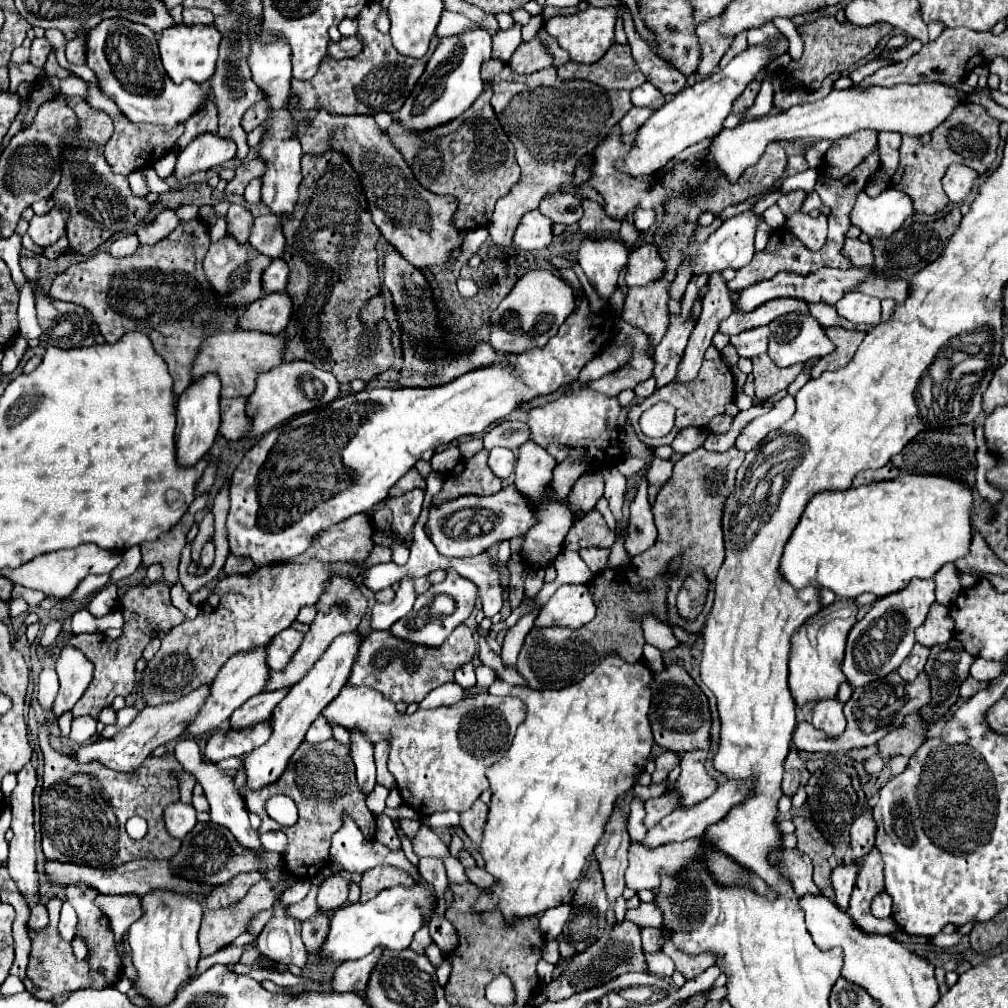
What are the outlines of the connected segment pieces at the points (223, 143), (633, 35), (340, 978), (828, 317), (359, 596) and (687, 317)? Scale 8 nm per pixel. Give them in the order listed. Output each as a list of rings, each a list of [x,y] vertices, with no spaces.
[[[217,133],[197,135],[177,157],[175,177],[187,177],[195,171],[209,171],[231,161],[237,153],[237,145],[231,139]]]
[[[627,7],[623,9],[623,21],[625,21],[625,33],[629,39],[629,47],[633,51],[633,59],[639,65],[641,71],[647,73],[647,81],[651,81],[663,95],[675,95],[679,93],[685,85],[687,85],[687,77],[679,75],[679,71],[675,67],[671,67],[671,63],[659,59],[657,55],[653,55],[649,51],[649,47],[645,45],[645,41],[637,35],[635,27],[633,27],[633,19]]]
[[[375,949],[371,955],[357,959],[357,961],[347,961],[341,963],[331,979],[331,989],[335,993],[357,993],[361,995],[361,991],[365,991],[367,987],[367,979],[371,975],[371,967],[375,967],[375,959],[379,957],[379,953],[383,953],[383,949]]]
[[[808,302],[809,313],[815,319],[819,319],[823,323],[823,327],[831,327],[831,325],[841,325],[841,327],[851,327],[851,323],[847,323],[847,319],[843,319],[841,315],[837,315],[833,305],[827,303],[811,303]]]
[[[335,577],[335,579],[329,579],[323,595],[315,603],[315,607],[317,607],[315,621],[309,625],[309,631],[305,633],[299,649],[295,651],[295,655],[291,657],[291,661],[285,665],[283,671],[279,671],[279,673],[269,671],[269,681],[265,683],[263,691],[277,691],[277,689],[283,689],[283,687],[291,687],[291,683],[297,683],[313,667],[313,663],[331,645],[335,635],[355,631],[359,627],[363,615],[367,613],[367,597],[361,593],[361,587],[355,581],[351,581],[347,577]]]
[[[705,275],[693,277],[687,285],[687,291],[681,299],[681,311],[677,315],[669,317],[669,329],[661,343],[655,349],[655,371],[653,377],[657,379],[657,387],[663,387],[671,383],[675,377],[675,367],[679,365],[679,359],[683,355],[683,347],[687,347],[689,335],[695,327],[693,319],[693,305],[699,297],[699,291],[705,287]]]

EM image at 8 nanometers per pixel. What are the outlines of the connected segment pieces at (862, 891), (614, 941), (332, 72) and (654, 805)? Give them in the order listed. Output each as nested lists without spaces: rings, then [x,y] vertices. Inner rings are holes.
[[[871,851],[867,855],[867,863],[863,863],[861,871],[857,873],[857,883],[851,893],[851,905],[849,905],[849,917],[853,923],[865,931],[865,933],[881,933],[881,935],[891,935],[899,927],[897,923],[889,919],[875,919],[869,911],[871,899],[883,891],[883,861],[879,851]]]
[[[623,919],[621,923],[615,923],[613,931],[603,933],[601,939],[597,939],[591,947],[587,947],[585,951],[575,953],[567,967],[561,971],[561,975],[557,979],[553,979],[547,985],[547,999],[551,1001],[561,1001],[567,999],[575,993],[581,993],[585,989],[603,985],[607,981],[617,979],[621,973],[631,973],[631,971],[639,971],[639,973],[647,973],[647,961],[641,949],[641,937],[639,937],[639,925],[633,921]]]
[[[369,3],[359,13],[357,37],[363,43],[359,55],[341,60],[325,57],[313,79],[291,81],[293,101],[297,101],[301,109],[325,107],[327,111],[333,111],[333,115],[375,115],[381,111],[385,113],[399,111],[403,99],[407,99],[407,95],[413,91],[419,77],[423,75],[425,65],[431,59],[439,41],[431,41],[427,55],[423,55],[421,59],[401,55],[395,51],[391,37],[388,34],[377,33],[377,29],[373,27],[379,11],[381,11],[381,3]]]
[[[663,793],[661,797],[655,797],[655,799],[649,799],[645,803],[645,809],[647,809],[647,815],[643,819],[643,825],[647,829],[651,829],[655,823],[659,823],[665,815],[669,815],[673,809],[679,807],[679,799],[675,799],[675,795],[667,795]]]

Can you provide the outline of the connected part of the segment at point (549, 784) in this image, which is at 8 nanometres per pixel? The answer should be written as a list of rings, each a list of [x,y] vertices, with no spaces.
[[[609,655],[583,681],[579,681],[579,683],[575,683],[571,687],[559,689],[559,691],[533,691],[529,687],[513,687],[513,685],[505,685],[501,681],[495,681],[489,687],[489,693],[509,693],[509,695],[519,697],[527,705],[527,717],[517,727],[515,739],[513,739],[513,743],[511,743],[511,747],[507,751],[507,759],[503,755],[497,763],[493,763],[487,769],[487,779],[491,783],[491,803],[489,803],[487,821],[483,825],[483,841],[479,845],[479,853],[481,853],[483,861],[485,861],[485,871],[495,877],[495,883],[491,887],[487,887],[487,891],[483,895],[477,897],[477,901],[471,905],[471,911],[481,915],[481,913],[487,913],[487,911],[499,909],[499,913],[503,915],[503,923],[505,925],[515,925],[515,919],[521,921],[525,917],[533,917],[533,915],[543,913],[545,909],[561,905],[563,897],[569,895],[577,887],[577,883],[583,877],[583,871],[585,871],[587,863],[591,863],[595,859],[593,857],[593,849],[595,849],[599,837],[603,835],[603,827],[607,823],[607,815],[611,815],[617,797],[623,795],[627,789],[631,789],[631,785],[635,781],[635,775],[641,773],[641,769],[643,769],[643,765],[645,765],[645,761],[647,761],[647,757],[651,753],[653,739],[651,739],[651,727],[649,727],[649,721],[647,721],[649,705],[651,705],[649,683],[651,683],[651,671],[647,669],[645,663],[629,665],[629,663],[623,663],[623,659],[617,659],[617,655]]]

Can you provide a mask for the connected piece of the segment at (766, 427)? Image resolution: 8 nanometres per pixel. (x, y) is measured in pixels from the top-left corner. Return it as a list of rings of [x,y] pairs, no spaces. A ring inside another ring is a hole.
[[[785,395],[781,401],[775,403],[775,407],[757,417],[755,421],[751,421],[745,431],[739,433],[739,437],[735,439],[733,447],[741,449],[741,451],[751,451],[755,449],[771,431],[777,431],[785,421],[787,417],[791,417],[795,413],[795,405],[793,405],[793,397],[791,395]]]

